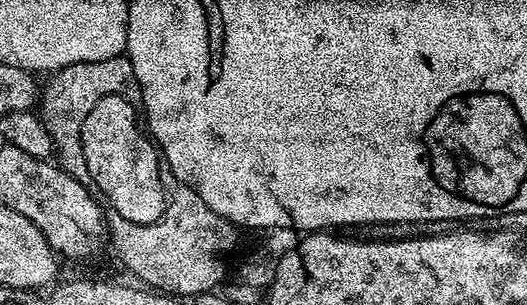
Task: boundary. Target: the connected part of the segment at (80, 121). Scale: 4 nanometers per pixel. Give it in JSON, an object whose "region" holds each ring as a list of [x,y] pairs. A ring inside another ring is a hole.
{"region":[[[121,54],[105,61],[89,61],[62,67],[48,79],[51,80],[47,84],[42,84],[41,98],[38,100],[37,107],[47,132],[51,134],[57,163],[77,182],[86,184],[89,178],[81,141],[85,119],[97,105],[97,101],[110,95],[123,95],[136,109],[142,108],[143,98],[141,85],[137,85],[137,73],[133,73],[133,65],[127,60],[126,54]]]}

